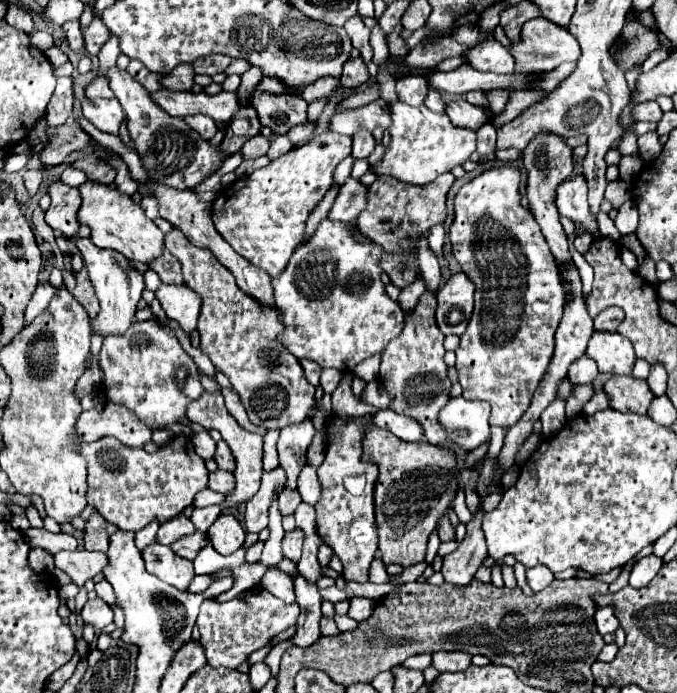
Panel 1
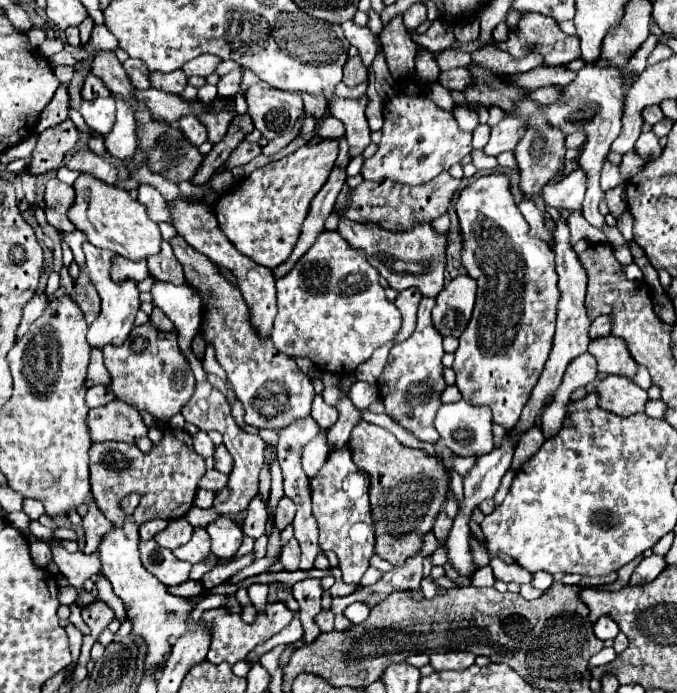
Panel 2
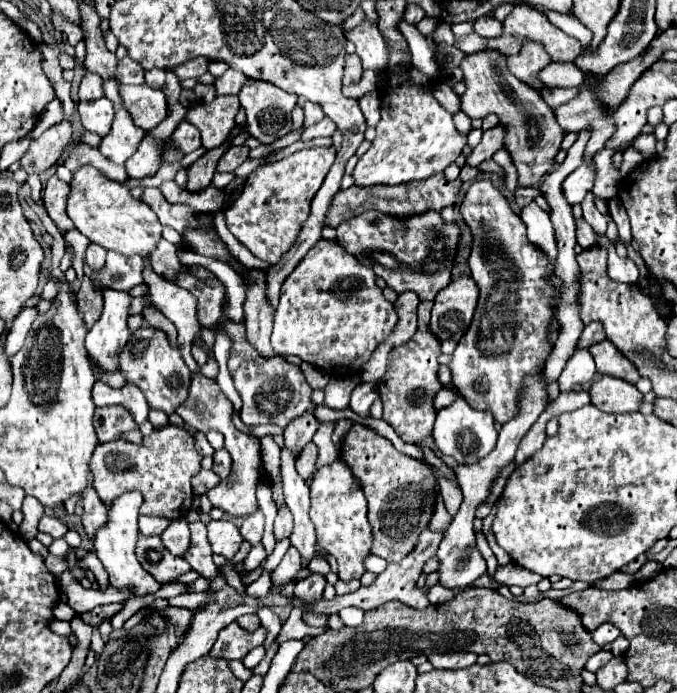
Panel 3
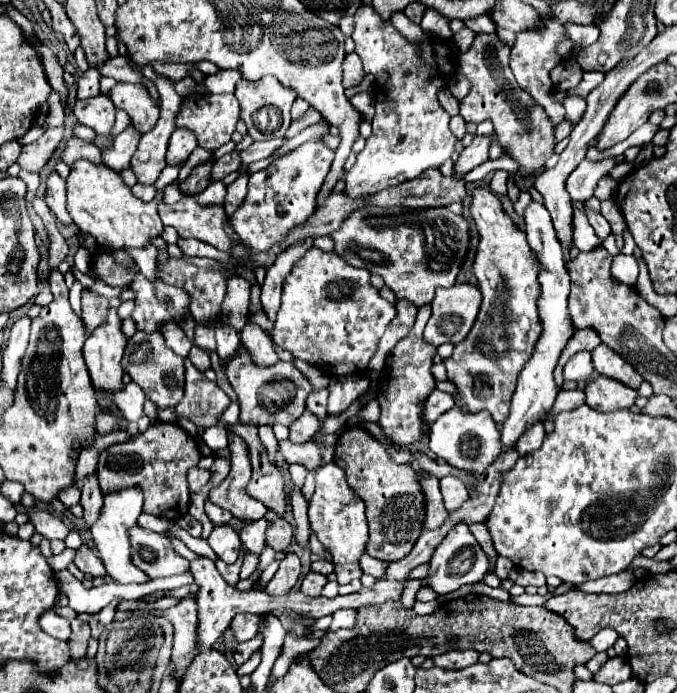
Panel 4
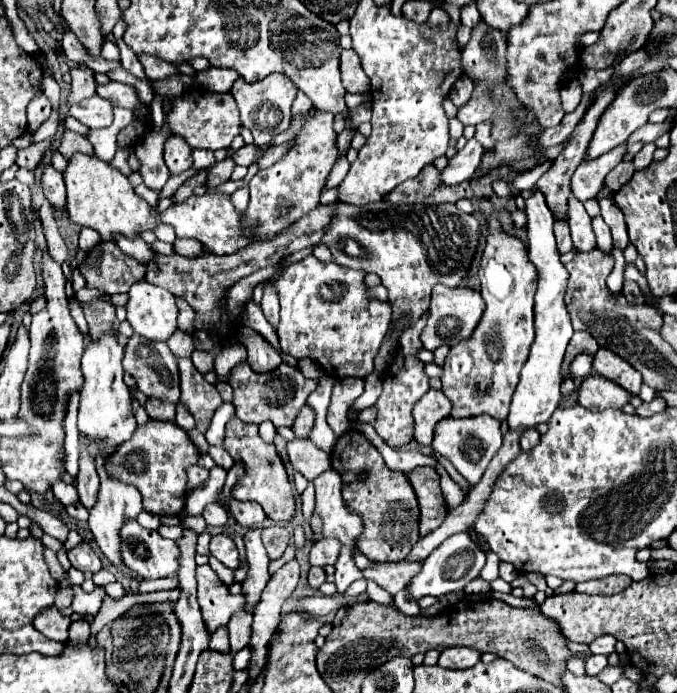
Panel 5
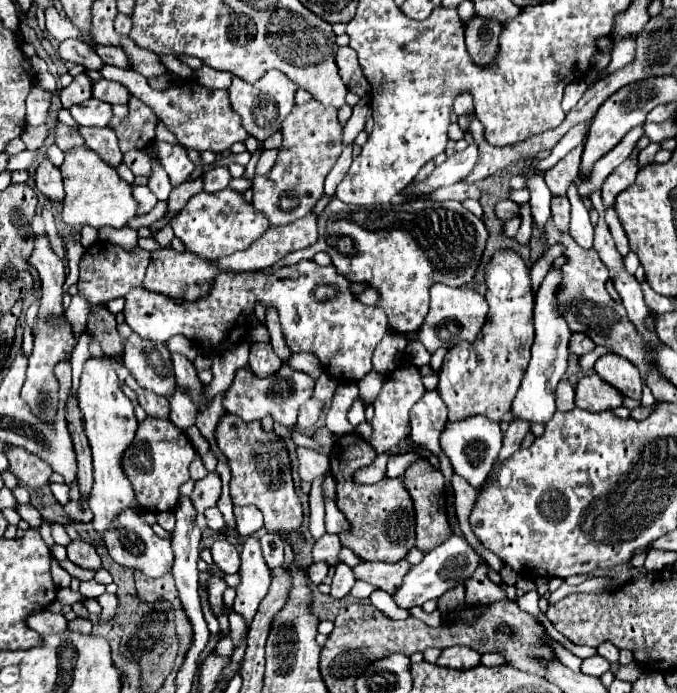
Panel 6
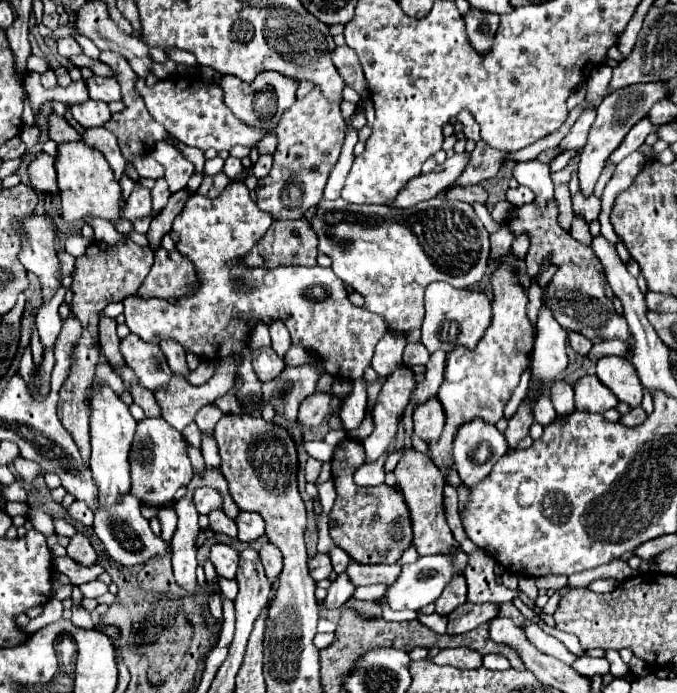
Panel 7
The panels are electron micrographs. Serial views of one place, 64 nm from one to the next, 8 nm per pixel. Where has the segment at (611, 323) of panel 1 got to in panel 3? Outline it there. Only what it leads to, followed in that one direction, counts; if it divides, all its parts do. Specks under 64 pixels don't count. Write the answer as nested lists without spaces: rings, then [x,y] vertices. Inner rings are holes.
[[[590,322],[590,324],[584,326],[584,330],[582,330],[582,336],[580,336],[580,340],[578,340],[578,348],[590,348],[590,346],[602,342],[602,340],[604,340],[604,328],[602,328],[602,324]]]

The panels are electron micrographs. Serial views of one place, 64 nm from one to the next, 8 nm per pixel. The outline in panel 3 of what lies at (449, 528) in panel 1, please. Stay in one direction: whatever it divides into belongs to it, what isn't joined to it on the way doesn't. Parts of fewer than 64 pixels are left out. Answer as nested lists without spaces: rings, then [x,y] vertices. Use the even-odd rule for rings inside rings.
[[[438,494],[438,500],[434,504],[434,518],[430,518],[428,528],[434,530],[434,532],[446,532],[446,528],[450,526],[450,520],[452,520],[452,516],[446,512],[444,502],[442,502],[442,496]]]

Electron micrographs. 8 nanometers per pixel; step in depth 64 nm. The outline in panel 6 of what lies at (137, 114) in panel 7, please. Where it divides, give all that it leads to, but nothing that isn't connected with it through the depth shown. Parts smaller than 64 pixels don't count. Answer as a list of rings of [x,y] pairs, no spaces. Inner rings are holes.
[[[96,46],[96,54],[106,64],[112,64],[112,66],[118,66],[118,68],[130,68],[128,56],[120,48],[114,48],[114,46]],[[130,96],[128,116],[126,118],[114,116],[108,126],[116,132],[120,150],[128,152],[128,150],[146,150],[156,138],[156,124],[158,118],[154,116],[154,112],[146,104],[142,104],[142,100]]]

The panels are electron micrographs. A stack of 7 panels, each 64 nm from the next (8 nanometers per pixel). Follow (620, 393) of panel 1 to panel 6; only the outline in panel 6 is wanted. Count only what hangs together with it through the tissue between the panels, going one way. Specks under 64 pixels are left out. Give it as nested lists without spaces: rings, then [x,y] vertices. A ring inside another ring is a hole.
[[[588,374],[576,384],[576,406],[588,412],[614,410],[622,404],[624,396],[610,384],[600,380],[598,374]]]

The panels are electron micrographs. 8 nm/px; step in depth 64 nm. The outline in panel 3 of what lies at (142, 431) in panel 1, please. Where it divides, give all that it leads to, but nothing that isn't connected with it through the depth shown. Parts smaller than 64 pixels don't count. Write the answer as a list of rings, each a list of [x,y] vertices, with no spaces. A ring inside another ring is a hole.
[[[108,406],[108,408],[96,408],[94,414],[94,426],[100,442],[118,440],[124,432],[136,430],[136,422],[122,406]]]

